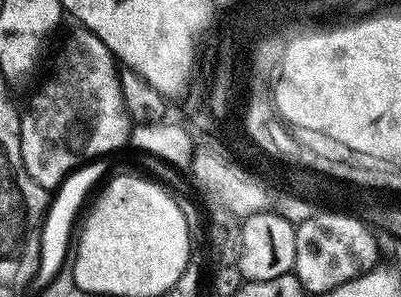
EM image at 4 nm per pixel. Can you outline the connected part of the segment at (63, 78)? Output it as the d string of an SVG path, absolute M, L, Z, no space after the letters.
M84 28L78 31L70 36L57 71L38 88L29 111L21 114L23 164L31 180L50 192L77 167L105 158L130 141L131 119L120 90L119 63L99 36Z

